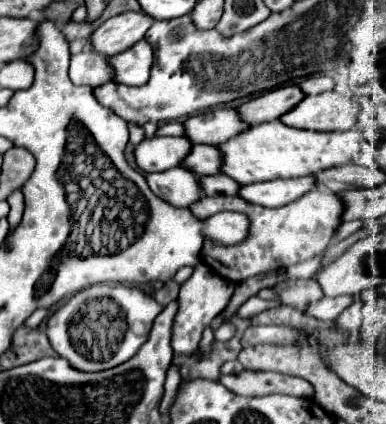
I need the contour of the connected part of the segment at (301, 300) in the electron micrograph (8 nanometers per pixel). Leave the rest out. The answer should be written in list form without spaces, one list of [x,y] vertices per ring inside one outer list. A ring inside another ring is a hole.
[[[312,279],[286,281],[286,283],[280,283],[276,289],[280,293],[282,303],[296,307],[300,313],[306,313],[312,303],[316,303],[324,297],[324,293],[320,291],[320,285]]]

